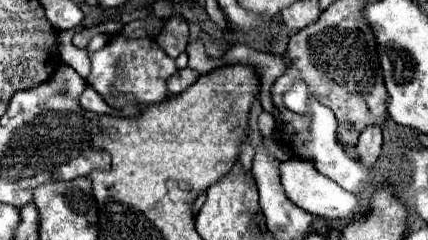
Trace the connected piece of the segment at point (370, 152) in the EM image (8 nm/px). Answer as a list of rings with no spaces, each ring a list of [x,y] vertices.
[[[366,127],[358,139],[358,157],[366,167],[376,165],[380,153],[382,153],[382,129],[380,127]]]

